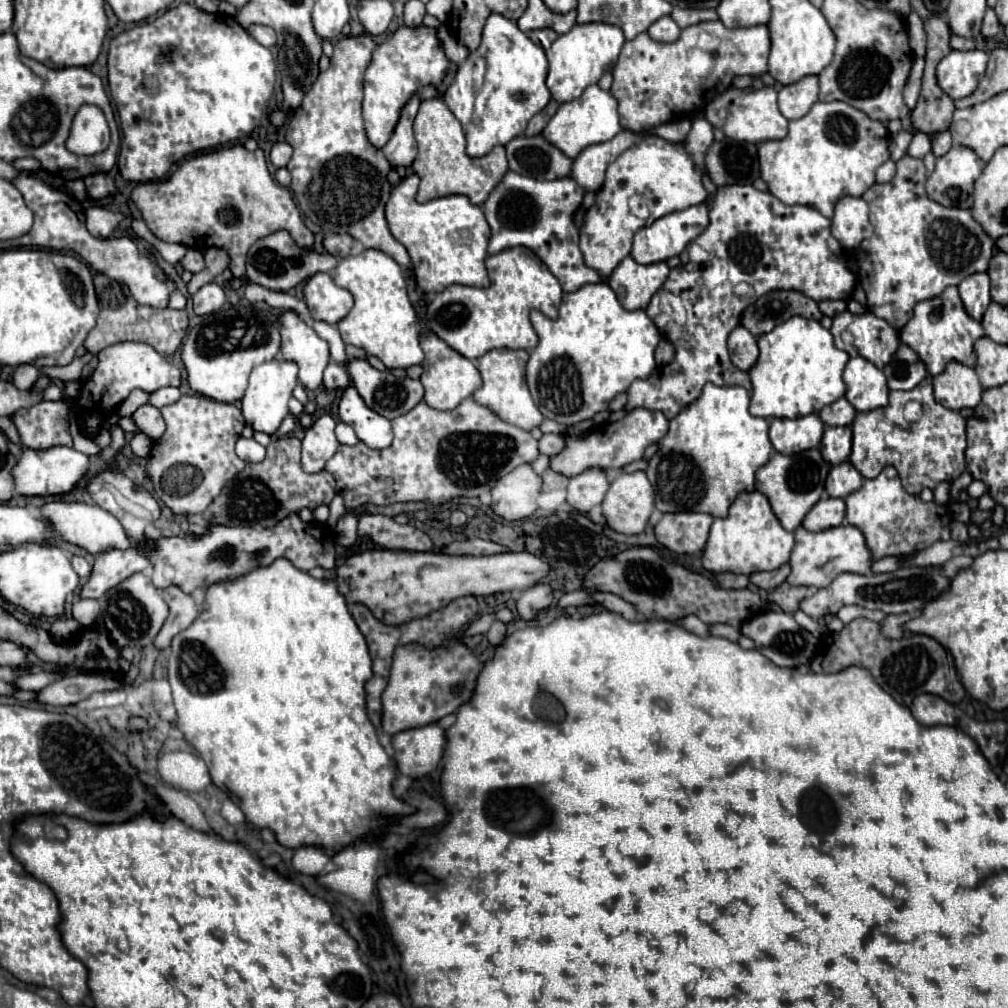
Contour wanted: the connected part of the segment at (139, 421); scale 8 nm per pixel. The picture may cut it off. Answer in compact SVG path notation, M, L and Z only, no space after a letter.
M149 403L137 407L137 411L131 415L131 419L139 427L139 431L149 435L151 439L159 439L163 435L163 431L165 431L165 423L163 423L161 411L157 407L149 405Z

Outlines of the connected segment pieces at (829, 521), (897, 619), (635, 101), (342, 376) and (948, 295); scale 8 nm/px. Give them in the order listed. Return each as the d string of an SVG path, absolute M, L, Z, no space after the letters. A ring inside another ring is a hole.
M823 497L803 519L807 531L825 531L845 521L845 501Z
M907 613L907 615L889 615L885 621L883 621L883 633L889 637L889 639L901 639L903 637L903 625L907 621L911 621L915 615L913 613Z
M707 21L707 23L691 25L691 27L683 29L681 37L675 43L657 43L647 33L637 35L635 41L633 39L625 41L619 61L613 67L613 87L611 87L611 93L619 101L619 115L621 115L623 127L631 129L631 131L643 131L643 129L649 129L649 127L655 127L661 123L689 119L693 113L703 111L705 105L715 95L729 89L735 75L767 73L769 49L771 49L771 39L769 39L767 25L755 25L755 27L745 27L745 29L727 29L727 27L723 27L721 21ZM701 31L707 31L709 35L719 37L721 45L711 55L703 55L703 59L697 59L697 55L693 55L693 49L695 49L695 43L697 43Z
M331 361L327 365L327 369L325 369L323 385L327 389L345 389L349 385L349 375L347 375L347 371L341 365L337 365L337 363Z
M947 287L941 295L933 299L919 301L915 305L913 317L901 329L901 341L907 343L927 365L929 375L939 375L949 361L959 361L967 367L975 365L973 343L983 337L983 327L979 321L971 319L959 299L957 287Z

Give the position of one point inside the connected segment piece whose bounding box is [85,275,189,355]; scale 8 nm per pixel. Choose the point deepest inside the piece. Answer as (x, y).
(121, 319)

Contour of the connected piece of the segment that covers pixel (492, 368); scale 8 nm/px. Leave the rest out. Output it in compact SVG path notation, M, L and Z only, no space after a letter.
M493 349L489 353L485 353L483 357L477 359L477 369L483 377L483 387L477 389L473 393L473 399L479 405L485 405L489 409L493 409L503 421L517 425L525 431L531 431L533 427L539 427L543 423L543 415L541 411L535 407L531 393L527 391L527 383L525 383L525 365L527 365L529 353L521 351L521 349Z

